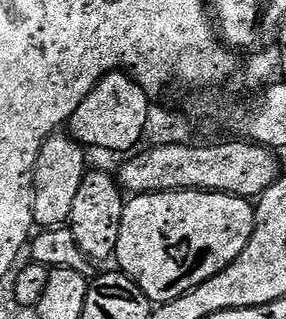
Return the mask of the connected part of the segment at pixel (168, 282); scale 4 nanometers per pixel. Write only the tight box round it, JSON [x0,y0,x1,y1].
[114,190,255,303]

